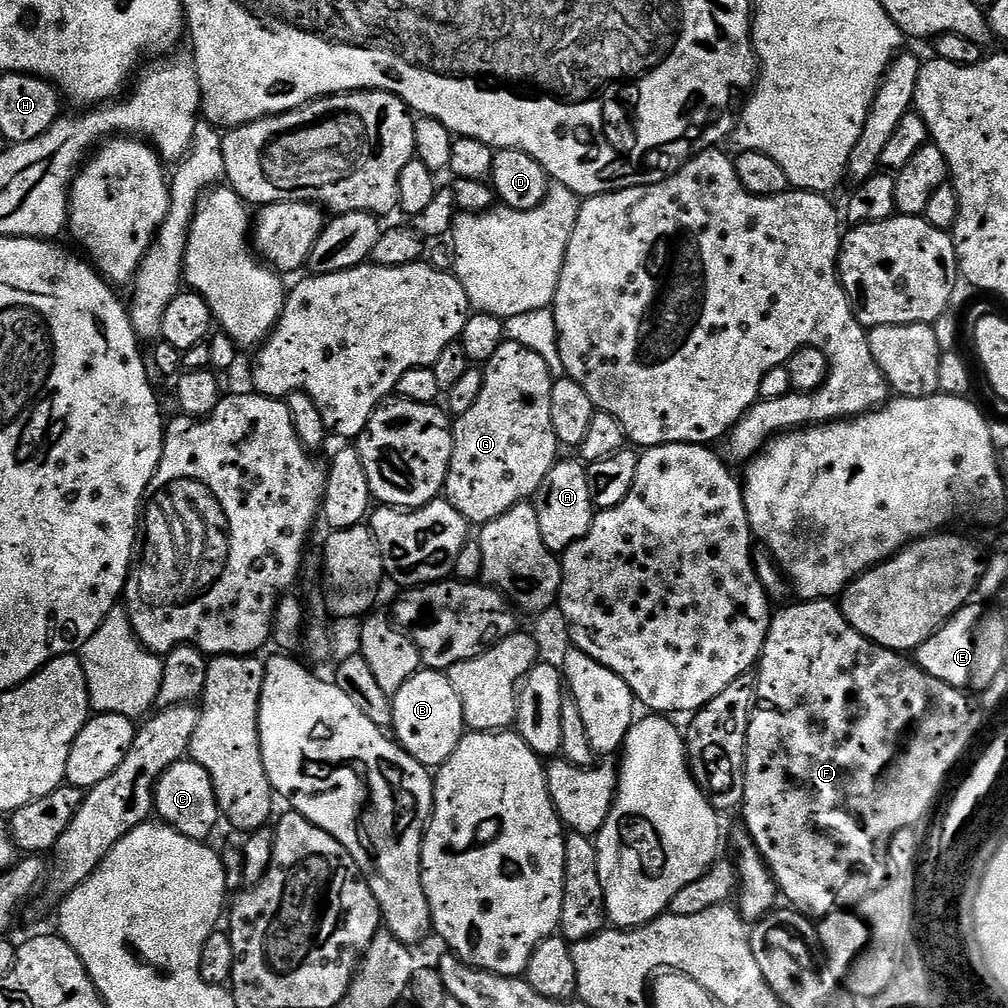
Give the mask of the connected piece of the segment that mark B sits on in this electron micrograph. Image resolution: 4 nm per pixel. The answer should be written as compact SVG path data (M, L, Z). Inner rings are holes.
M424 668L402 685L402 690L392 697L392 727L394 739L400 747L406 749L410 758L414 758L422 767L435 770L454 754L454 746L464 737L466 725L462 714L462 702L458 694L454 691L454 686L450 686L447 675L443 671L434 668Z

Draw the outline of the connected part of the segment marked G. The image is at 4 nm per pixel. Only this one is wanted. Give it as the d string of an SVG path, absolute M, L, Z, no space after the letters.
M505 339L504 344L494 350L494 358L483 365L482 371L484 381L478 402L474 402L466 414L455 417L452 424L452 457L443 490L443 495L454 506L454 510L466 517L472 526L488 524L506 514L506 510L515 504L531 501L558 459L558 441L550 422L553 379L546 362L534 350Z

